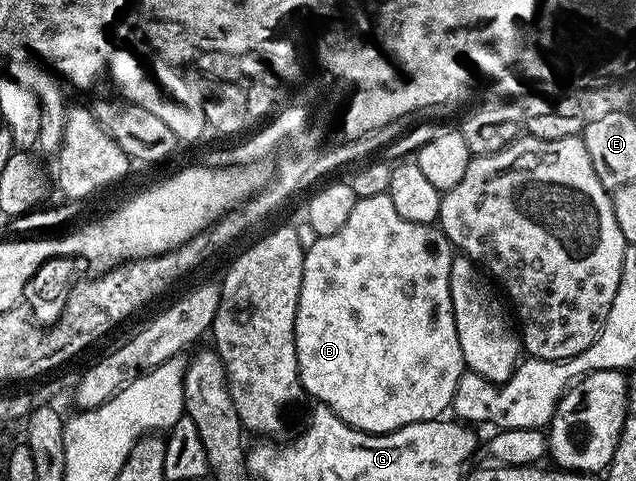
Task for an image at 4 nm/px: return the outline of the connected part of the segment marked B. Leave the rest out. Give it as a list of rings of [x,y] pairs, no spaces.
[[[384,193],[370,198],[358,198],[355,208],[351,208],[351,216],[347,216],[347,221],[343,223],[343,228],[339,228],[339,232],[331,232],[331,236],[317,236],[312,240],[314,242],[308,243],[303,260],[303,284],[299,288],[299,304],[293,329],[302,391],[317,398],[313,400],[320,405],[331,407],[348,426],[368,434],[390,434],[392,430],[398,430],[407,424],[440,419],[444,415],[441,413],[452,407],[455,388],[467,370],[459,336],[456,334],[449,287],[449,273],[455,251],[445,235],[436,225],[424,226],[418,222],[403,220],[403,216],[395,212],[395,204],[391,204],[388,193]]]

